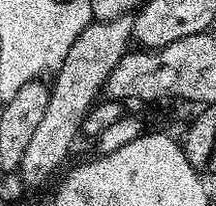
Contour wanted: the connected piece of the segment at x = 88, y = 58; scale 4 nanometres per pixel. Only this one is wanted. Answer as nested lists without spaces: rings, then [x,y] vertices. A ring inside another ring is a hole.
[[[128,16],[110,21],[94,21],[81,32],[75,43],[71,43],[63,63],[55,71],[54,81],[49,85],[47,112],[39,122],[27,152],[23,154],[19,172],[23,183],[30,190],[47,184],[53,172],[68,159],[73,140],[78,140],[82,119],[97,104],[111,71],[115,71],[115,63],[119,63],[122,55],[130,52],[132,41],[133,17]]]

